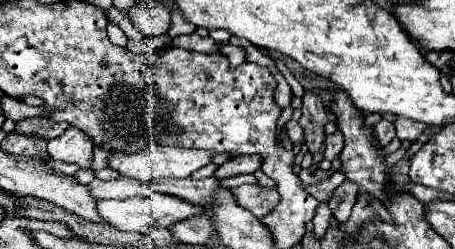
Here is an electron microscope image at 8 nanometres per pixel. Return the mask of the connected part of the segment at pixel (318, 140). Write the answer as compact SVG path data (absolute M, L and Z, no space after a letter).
M308 92L302 100L302 118L298 120L300 126L304 128L304 136L306 136L306 146L314 158L310 172L314 174L318 170L318 164L322 162L322 152L324 152L324 124L328 122L326 110L320 102L320 98L312 92Z

